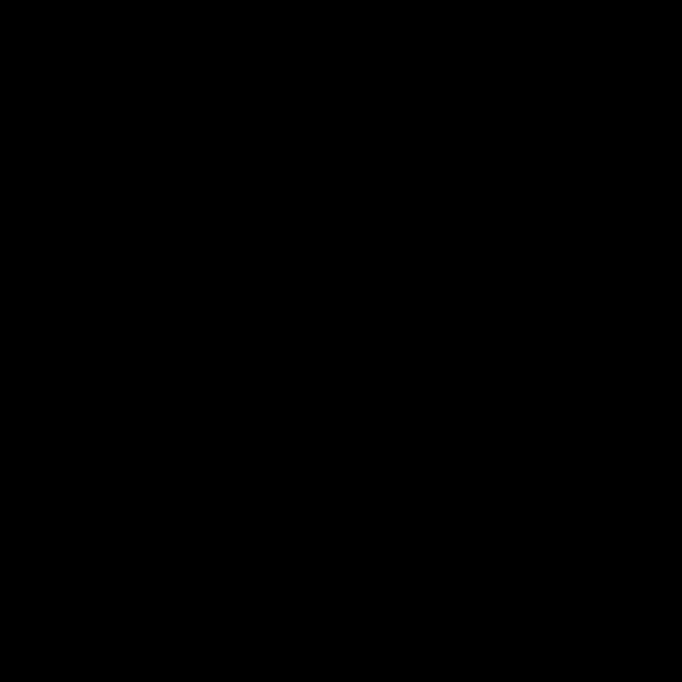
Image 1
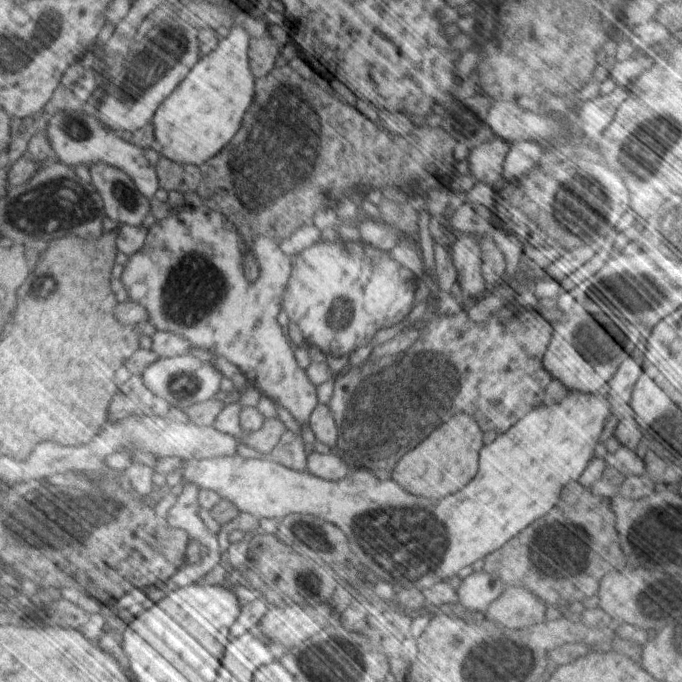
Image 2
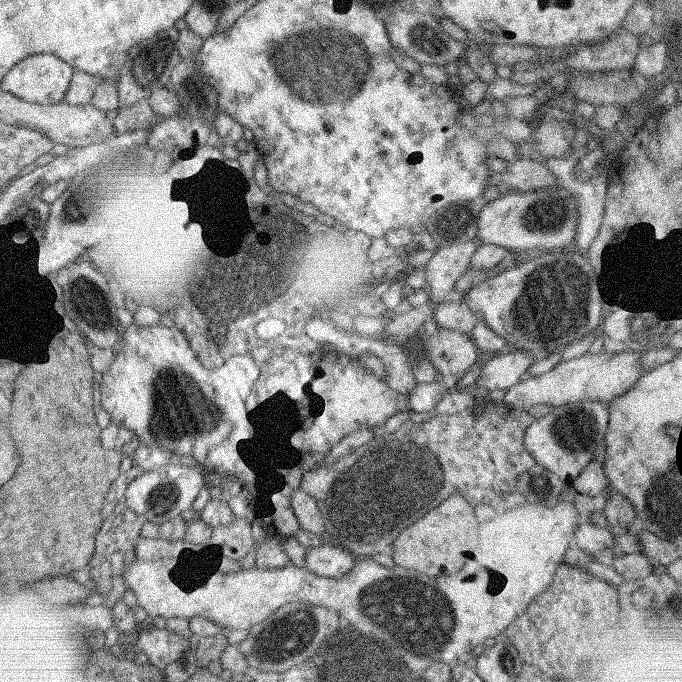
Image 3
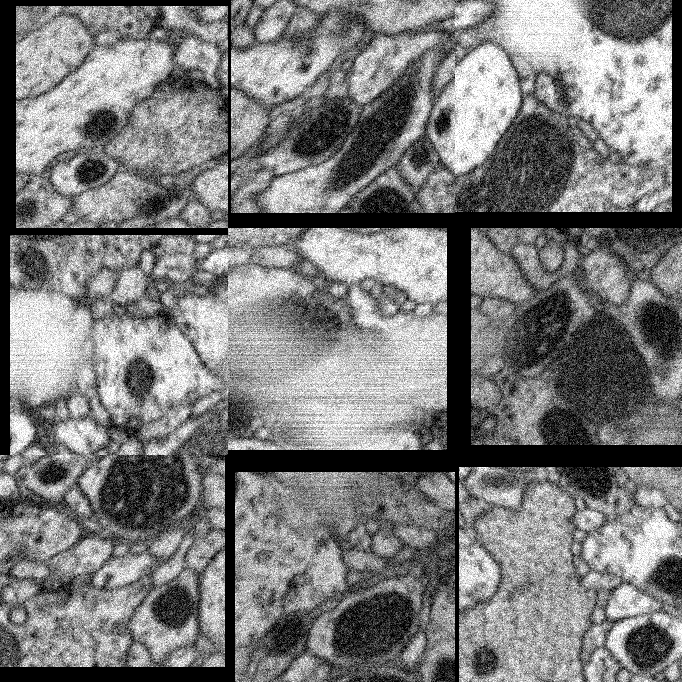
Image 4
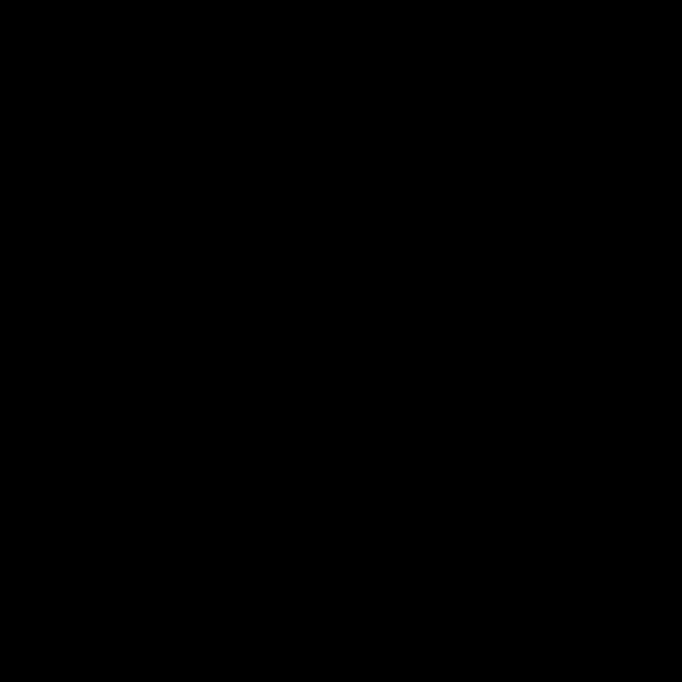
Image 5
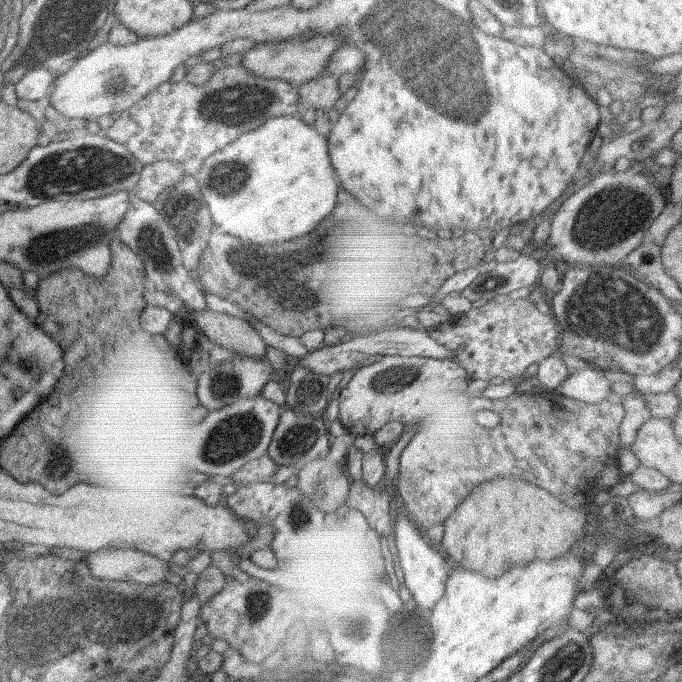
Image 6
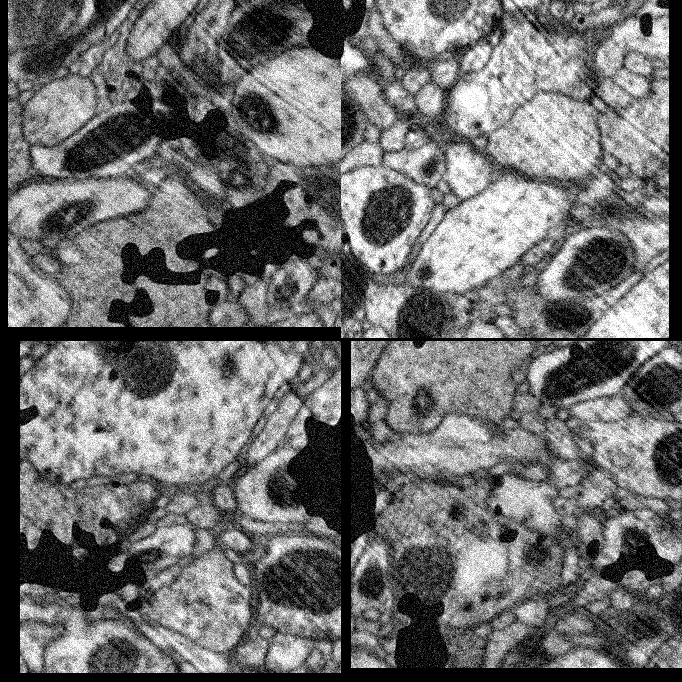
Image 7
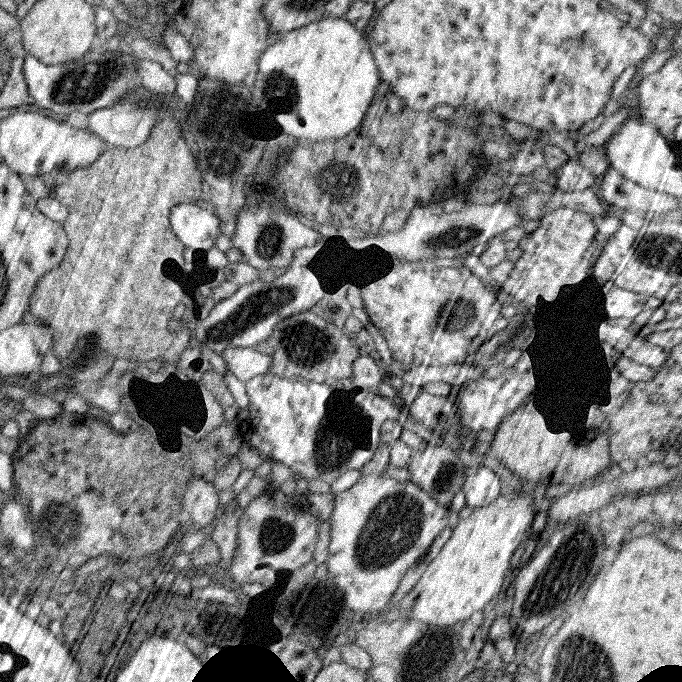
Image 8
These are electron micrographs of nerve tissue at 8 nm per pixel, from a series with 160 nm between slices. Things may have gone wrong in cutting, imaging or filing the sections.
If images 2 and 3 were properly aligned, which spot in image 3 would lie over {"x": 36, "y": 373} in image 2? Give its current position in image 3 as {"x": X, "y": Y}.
{"x": 25, "y": 516}

